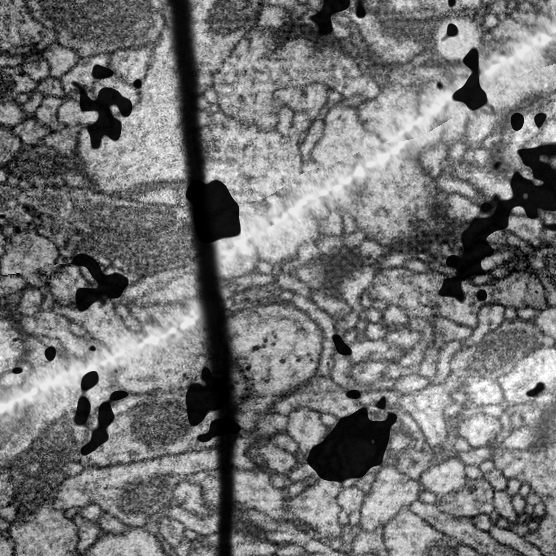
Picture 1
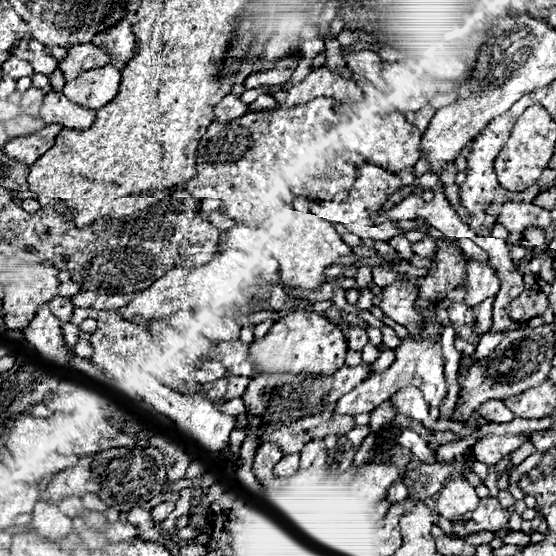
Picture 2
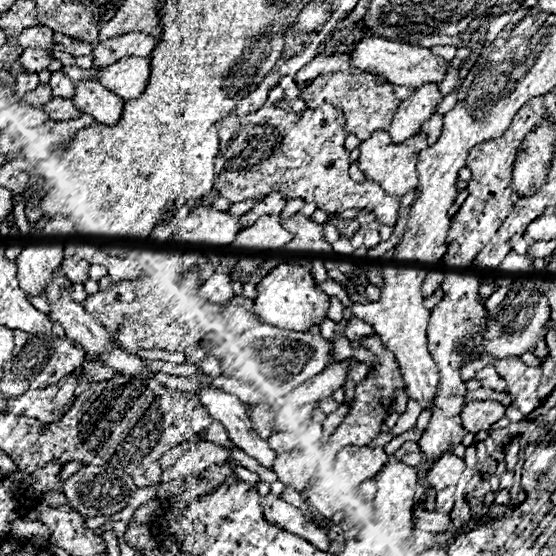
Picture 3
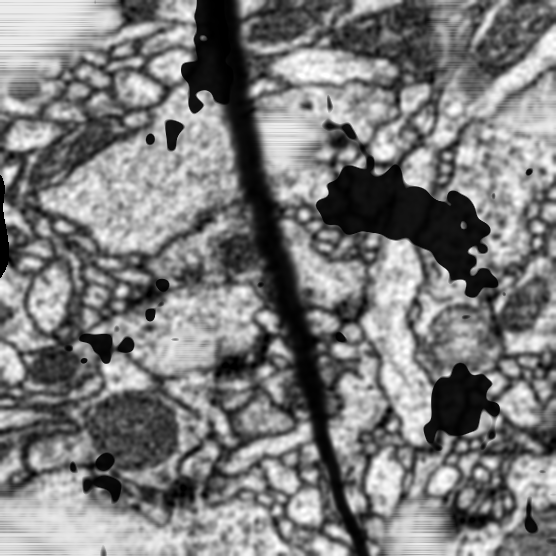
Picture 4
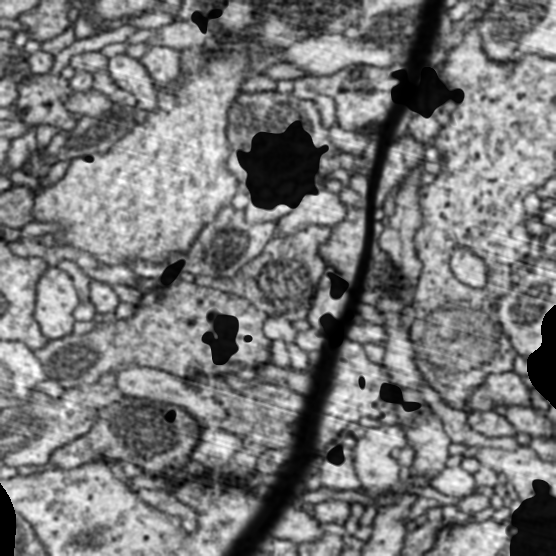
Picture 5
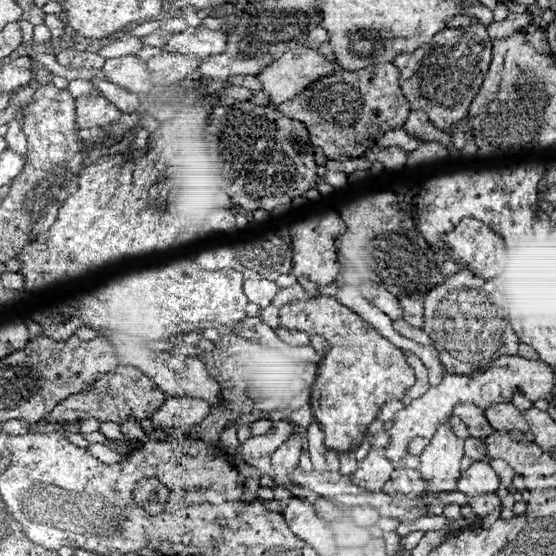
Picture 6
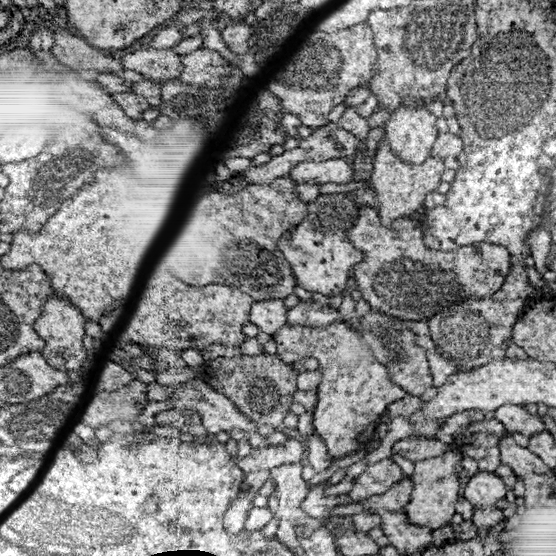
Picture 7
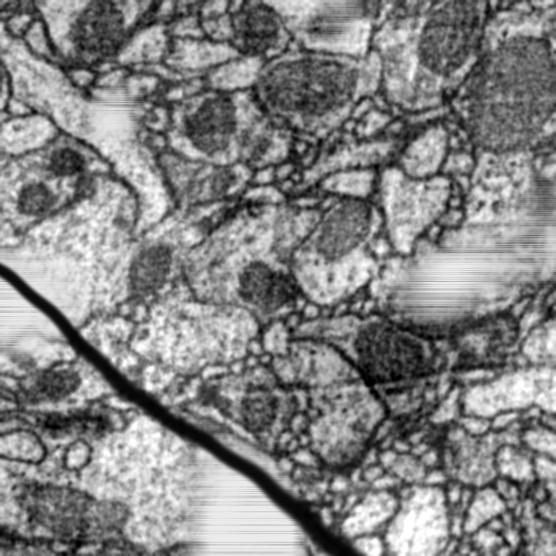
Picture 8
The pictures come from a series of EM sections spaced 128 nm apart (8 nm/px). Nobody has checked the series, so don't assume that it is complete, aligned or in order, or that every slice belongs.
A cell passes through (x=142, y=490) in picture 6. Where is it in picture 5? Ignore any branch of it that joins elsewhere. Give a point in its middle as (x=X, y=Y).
(x=168, y=503)

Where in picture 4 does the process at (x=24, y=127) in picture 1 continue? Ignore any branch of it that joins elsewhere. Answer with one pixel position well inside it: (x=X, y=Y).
(x=100, y=105)

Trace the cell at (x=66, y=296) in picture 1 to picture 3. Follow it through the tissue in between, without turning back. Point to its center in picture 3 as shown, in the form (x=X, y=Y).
(x=92, y=336)

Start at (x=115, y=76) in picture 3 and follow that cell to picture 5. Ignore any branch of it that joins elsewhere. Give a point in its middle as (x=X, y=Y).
(x=163, y=64)

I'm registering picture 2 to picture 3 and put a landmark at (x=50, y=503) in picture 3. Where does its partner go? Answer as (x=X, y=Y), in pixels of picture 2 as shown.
(x=71, y=485)

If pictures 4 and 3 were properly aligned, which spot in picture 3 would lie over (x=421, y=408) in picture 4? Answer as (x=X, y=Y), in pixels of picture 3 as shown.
(x=432, y=399)

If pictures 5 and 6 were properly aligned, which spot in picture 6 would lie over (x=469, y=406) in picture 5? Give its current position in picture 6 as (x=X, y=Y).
(x=480, y=398)

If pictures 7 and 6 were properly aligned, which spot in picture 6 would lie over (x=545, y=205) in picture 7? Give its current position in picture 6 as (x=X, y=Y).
(x=545, y=181)

